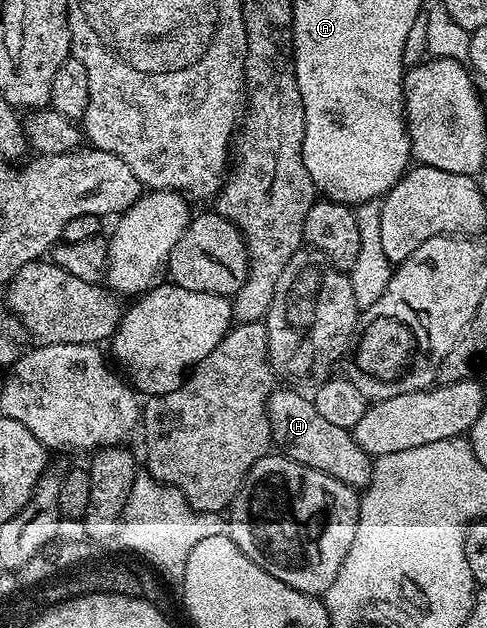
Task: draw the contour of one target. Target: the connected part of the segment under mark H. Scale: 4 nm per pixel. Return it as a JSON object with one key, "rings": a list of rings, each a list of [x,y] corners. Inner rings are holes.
{"rings":[[[275,389],[269,398],[269,424],[273,434],[273,447],[280,454],[294,459],[299,465],[307,465],[311,469],[319,469],[319,473],[327,473],[339,481],[343,481],[348,487],[364,489],[368,487],[373,472],[373,459],[355,441],[352,430],[347,427],[335,425],[332,421],[326,421],[315,409],[312,398],[308,394],[300,395],[297,391],[281,391]]]}

